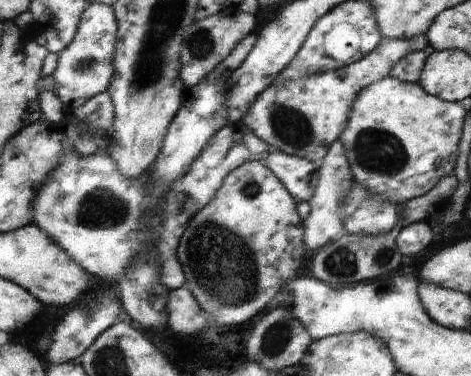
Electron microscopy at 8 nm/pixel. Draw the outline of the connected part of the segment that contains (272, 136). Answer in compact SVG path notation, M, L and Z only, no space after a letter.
M426 35L411 39L383 38L379 47L368 56L339 70L286 82L277 77L276 84L271 84L260 93L259 99L241 122L252 129L257 137L268 142L273 150L308 159L319 166L327 155L327 149L343 135L351 119L352 105L360 91L391 75L393 67L402 57L411 52L423 51L428 45Z

